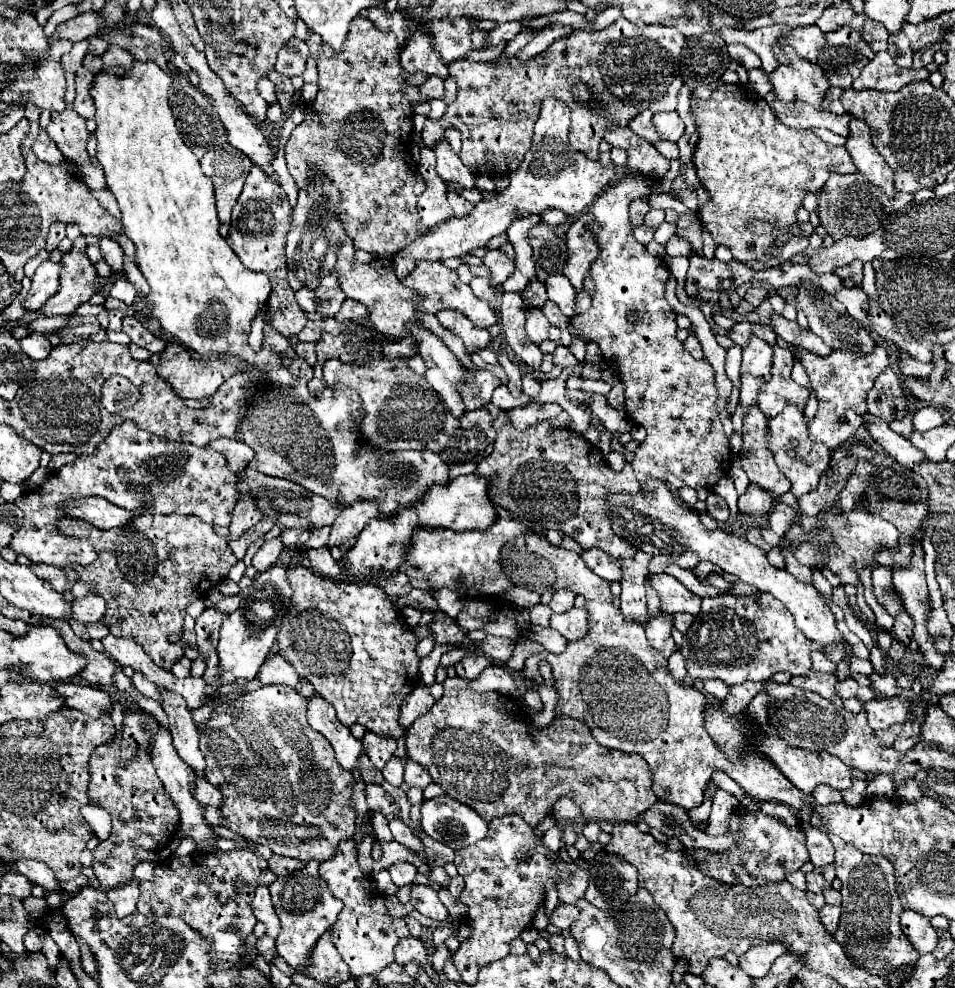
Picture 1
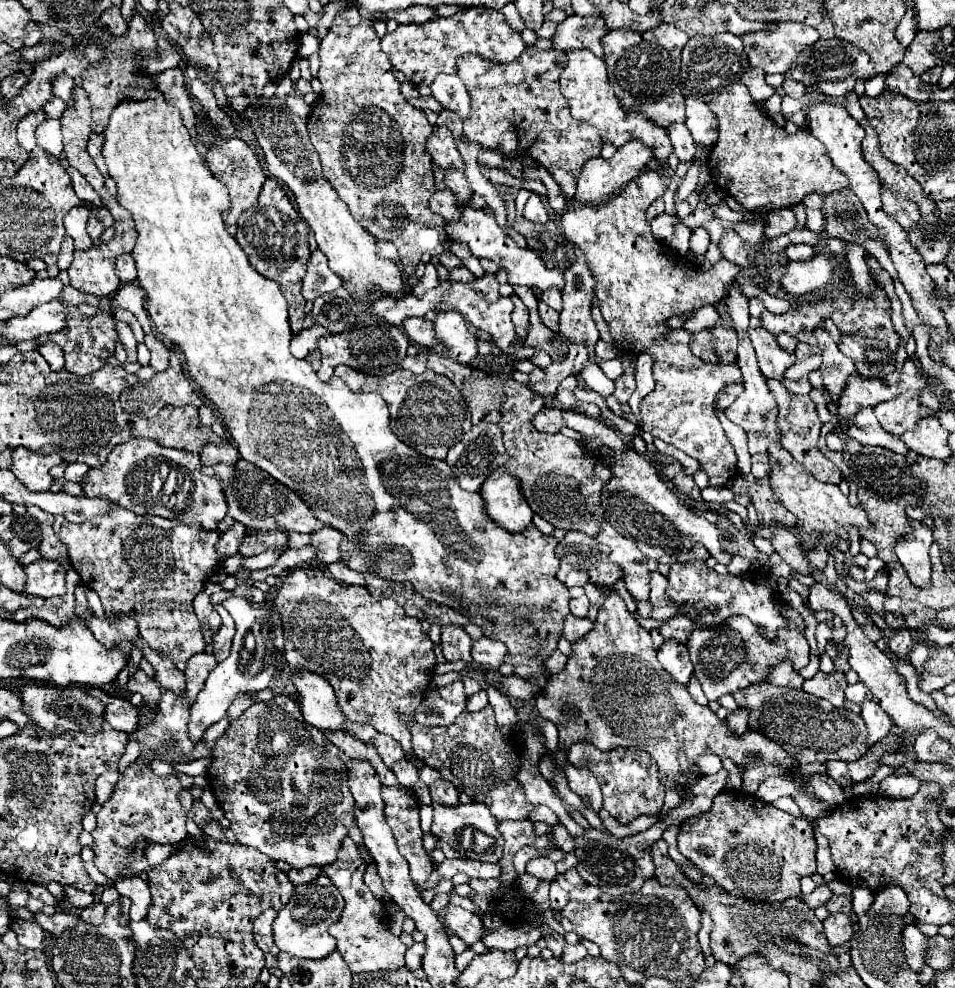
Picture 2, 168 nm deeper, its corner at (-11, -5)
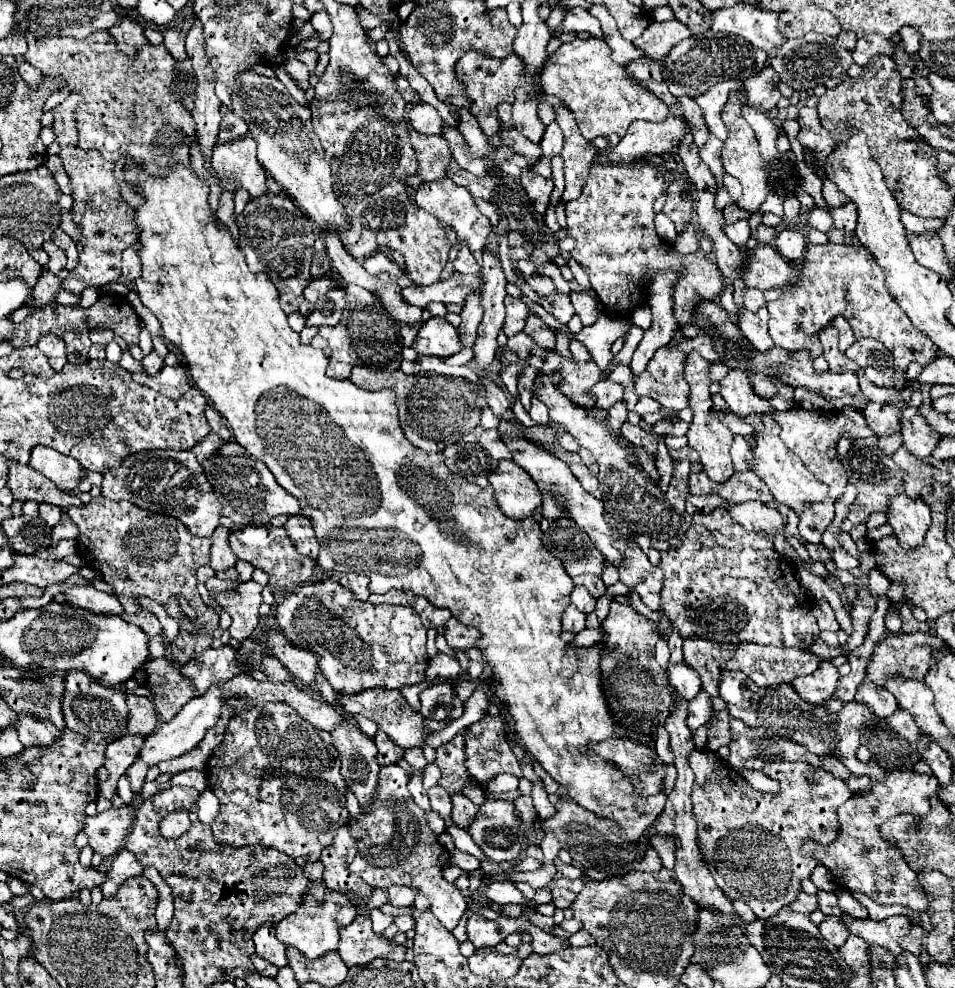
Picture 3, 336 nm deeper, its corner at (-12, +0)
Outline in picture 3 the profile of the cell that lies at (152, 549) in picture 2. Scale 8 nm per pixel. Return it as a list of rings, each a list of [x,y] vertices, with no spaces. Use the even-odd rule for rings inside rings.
[[[99,496],[83,508],[67,508],[67,514],[79,528],[75,546],[77,556],[87,568],[95,570],[103,582],[113,586],[115,596],[123,604],[125,612],[147,612],[139,602],[141,596],[159,602],[163,608],[167,608],[167,602],[171,598],[187,598],[189,606],[197,612],[197,620],[193,622],[195,634],[187,632],[183,626],[179,628],[179,634],[171,644],[171,658],[177,664],[187,664],[195,656],[195,652],[211,646],[213,632],[219,628],[219,616],[203,604],[195,588],[197,568],[209,564],[211,538],[193,536],[181,520],[135,508],[127,500],[113,502]]]

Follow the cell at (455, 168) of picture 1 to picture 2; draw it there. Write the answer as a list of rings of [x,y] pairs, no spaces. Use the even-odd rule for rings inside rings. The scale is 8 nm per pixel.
[[[434,127],[426,139],[426,151],[442,169],[464,169],[464,161],[456,149],[456,139],[448,127]]]

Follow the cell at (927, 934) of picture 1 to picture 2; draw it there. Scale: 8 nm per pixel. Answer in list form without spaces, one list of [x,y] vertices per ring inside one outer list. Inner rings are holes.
[[[910,923],[902,929],[902,943],[904,943],[904,953],[906,953],[906,963],[910,965],[910,969],[920,971],[920,967],[924,965],[924,947],[928,943],[928,937],[916,927],[916,923]]]

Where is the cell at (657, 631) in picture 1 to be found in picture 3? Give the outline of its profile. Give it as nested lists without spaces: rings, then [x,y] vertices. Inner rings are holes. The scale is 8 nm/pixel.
[[[679,662],[679,664],[667,664],[667,672],[671,676],[671,686],[679,692],[681,698],[685,700],[693,700],[699,690],[701,690],[701,684],[699,684],[699,674],[685,662]]]

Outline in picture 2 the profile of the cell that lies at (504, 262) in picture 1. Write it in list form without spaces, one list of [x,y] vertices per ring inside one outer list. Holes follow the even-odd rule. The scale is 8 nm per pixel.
[[[486,273],[484,277],[478,277],[472,283],[472,289],[478,291],[478,293],[482,293],[486,297],[486,301],[490,301],[490,303],[494,303],[500,297],[498,295],[498,287],[500,287],[500,283],[498,283],[496,275],[492,275],[492,273]]]

